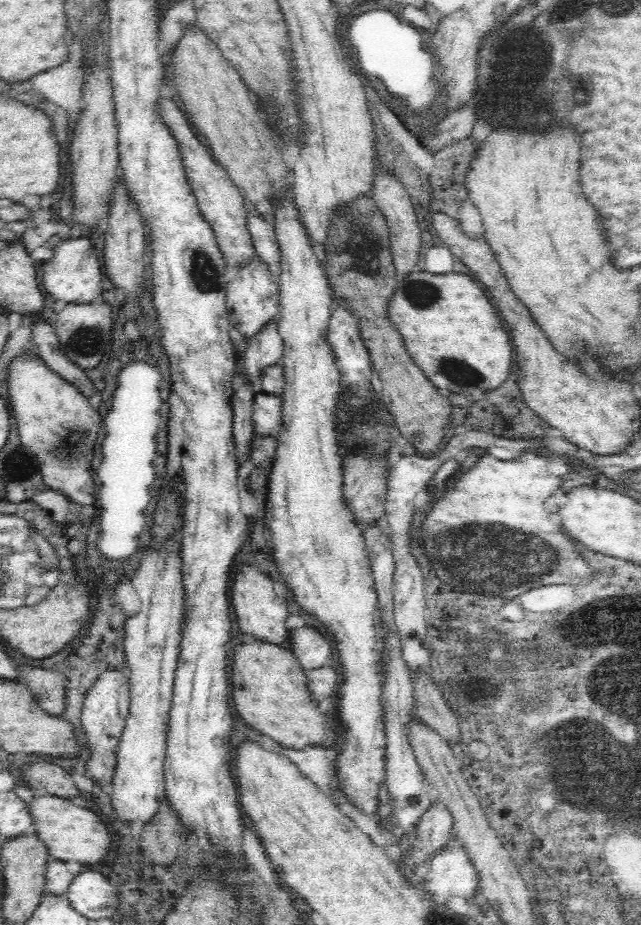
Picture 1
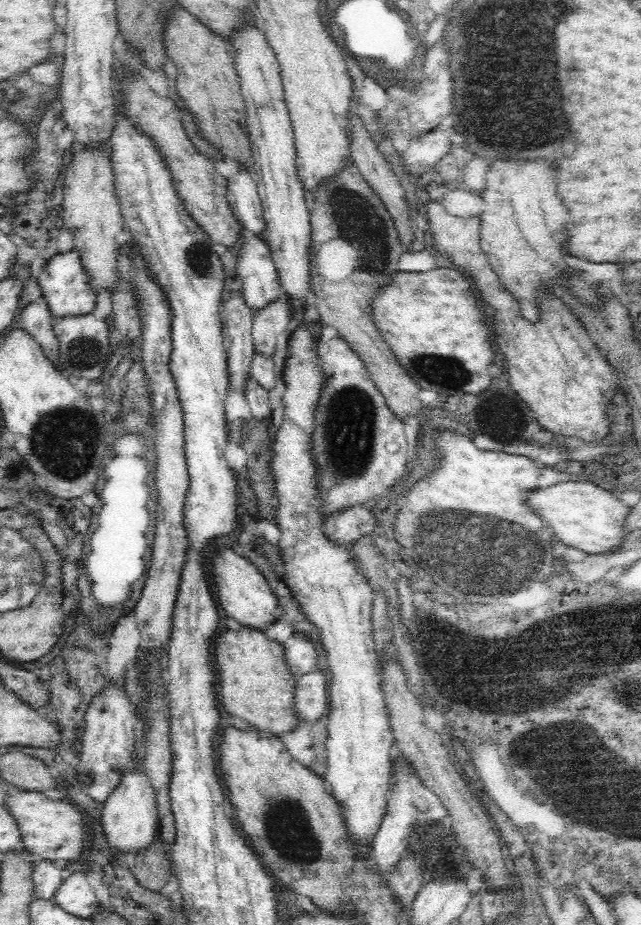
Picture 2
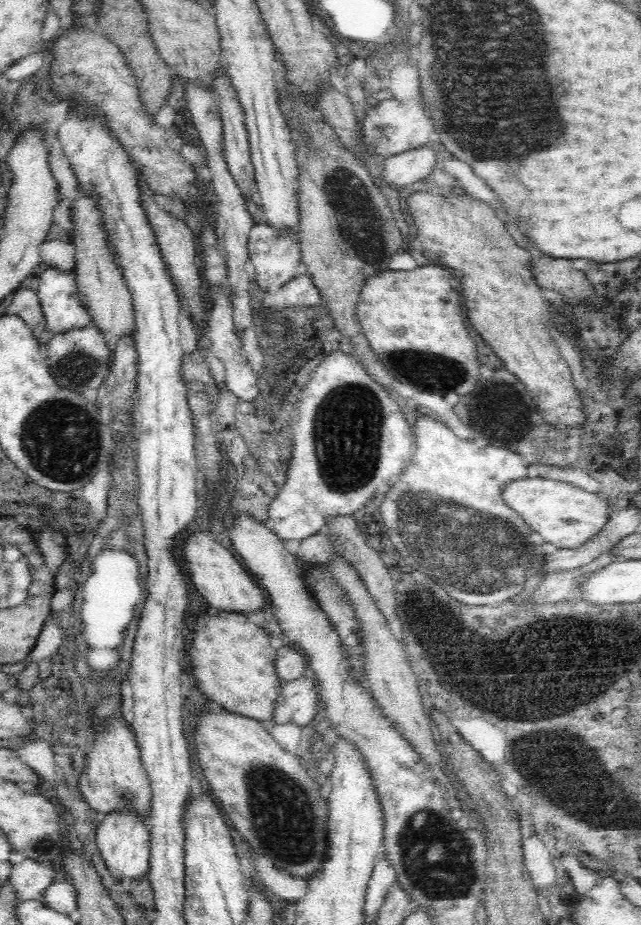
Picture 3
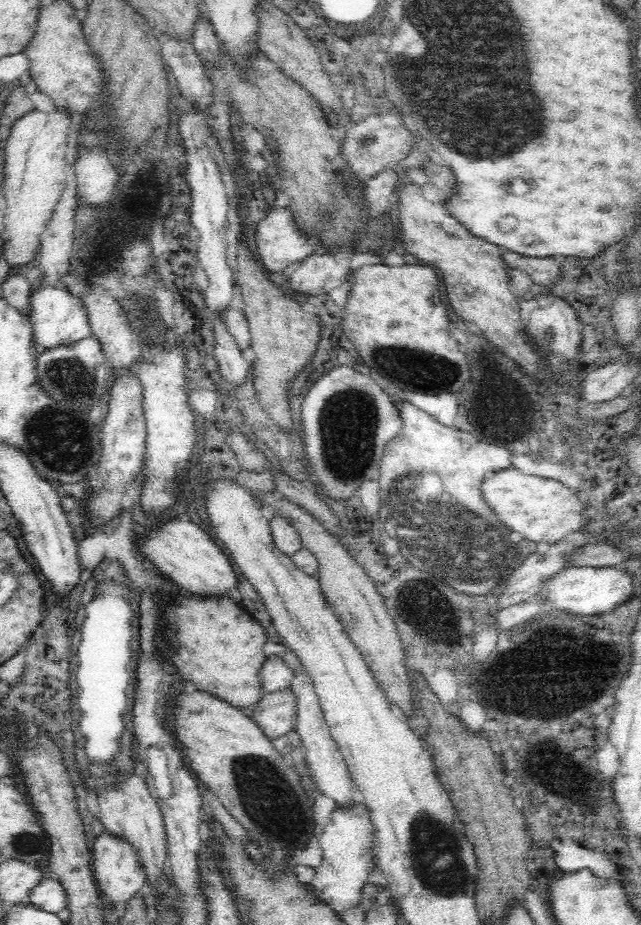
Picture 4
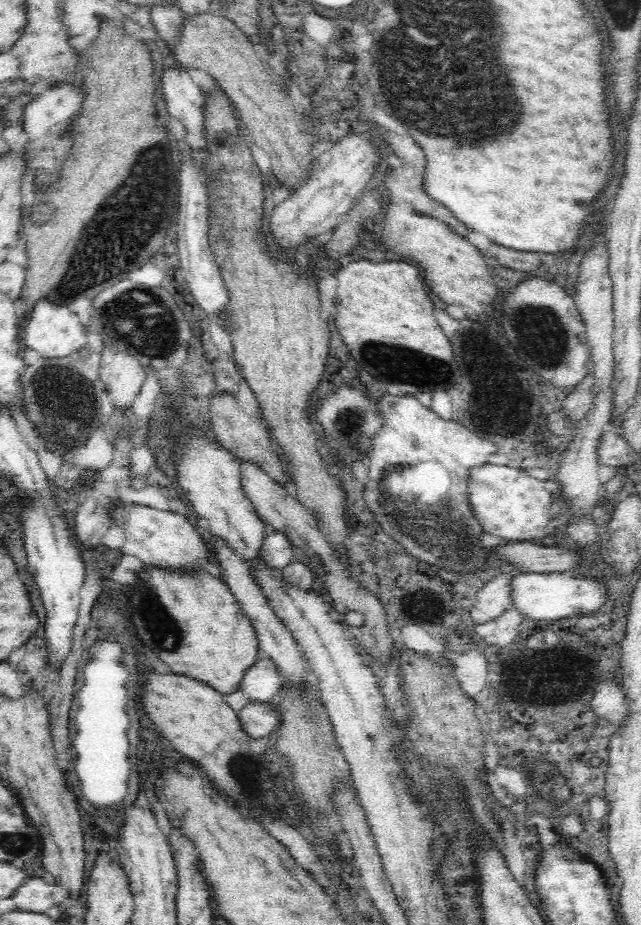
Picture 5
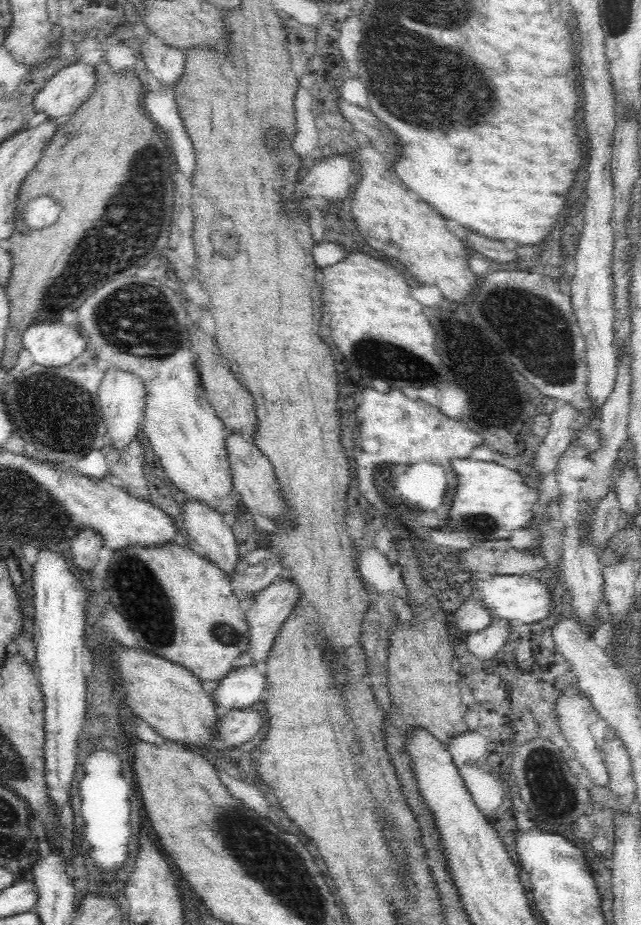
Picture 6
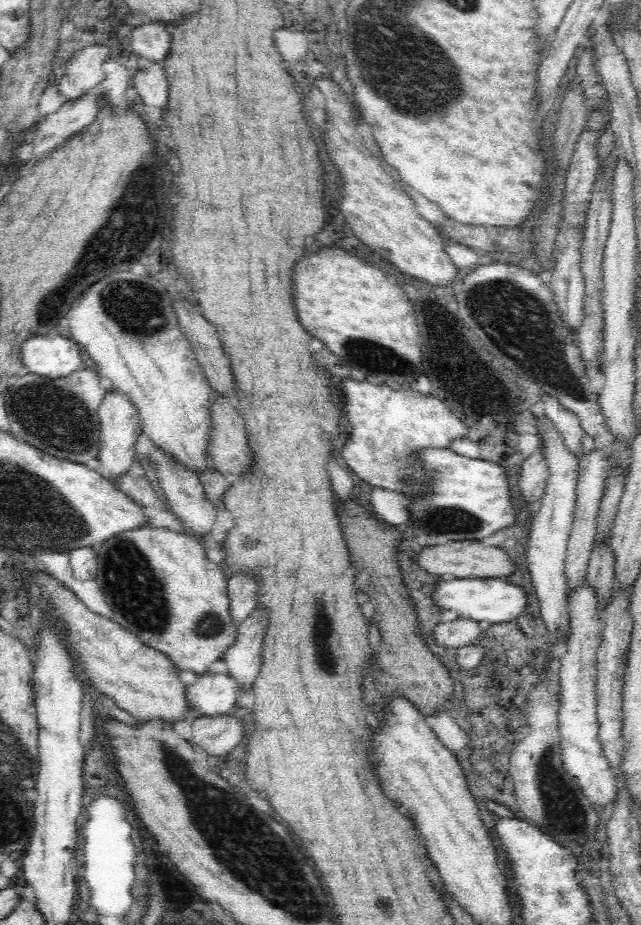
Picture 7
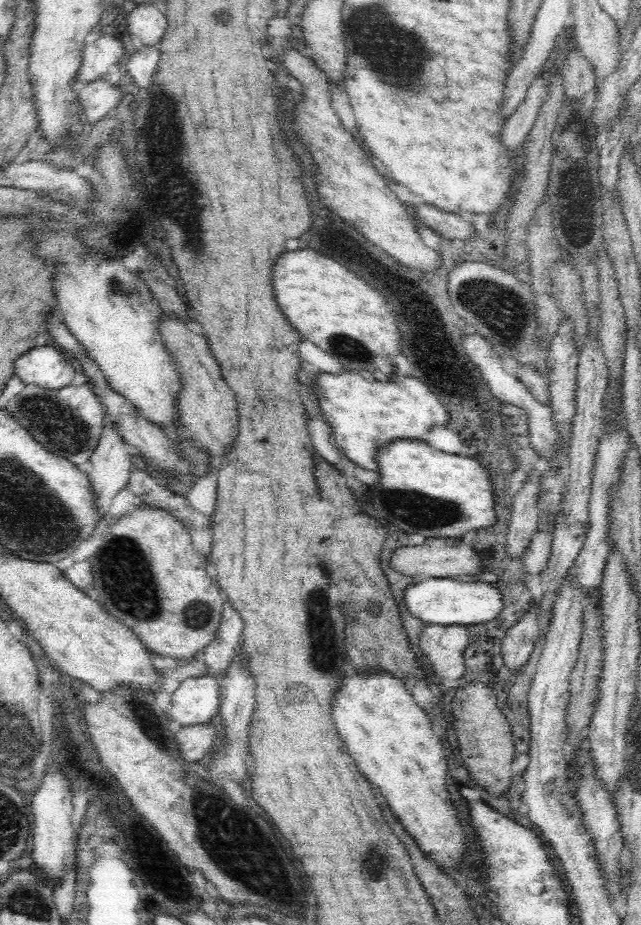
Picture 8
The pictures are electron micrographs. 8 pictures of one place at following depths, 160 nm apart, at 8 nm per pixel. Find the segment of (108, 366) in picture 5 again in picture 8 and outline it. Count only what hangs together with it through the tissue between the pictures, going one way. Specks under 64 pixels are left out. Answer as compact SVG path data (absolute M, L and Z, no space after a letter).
M114 421L106 424L103 427L103 431L101 432L101 437L99 438L99 442L92 453L92 456L89 458L91 463L91 470L88 472L88 481L90 481L90 489L92 489L92 495L94 495L94 507L96 507L96 511L100 513L100 520L102 516L106 516L108 512L110 512L110 506L112 506L112 502L114 502L114 498L116 495L126 486L126 482L128 482L130 475L130 468L133 464L135 464L136 456L129 451L125 442L122 440L122 437L118 434L118 429L116 429L116 425L114 425Z

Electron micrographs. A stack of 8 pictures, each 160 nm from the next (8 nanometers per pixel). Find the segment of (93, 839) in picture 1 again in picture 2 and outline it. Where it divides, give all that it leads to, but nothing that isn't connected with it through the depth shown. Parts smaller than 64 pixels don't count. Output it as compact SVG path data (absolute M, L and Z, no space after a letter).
M19 789L15 794L6 794L3 806L9 811L18 826L20 837L23 839L25 850L33 858L47 860L62 868L62 863L70 860L80 860L84 850L84 818L79 810L70 802L63 802L60 799L52 800L41 792Z

